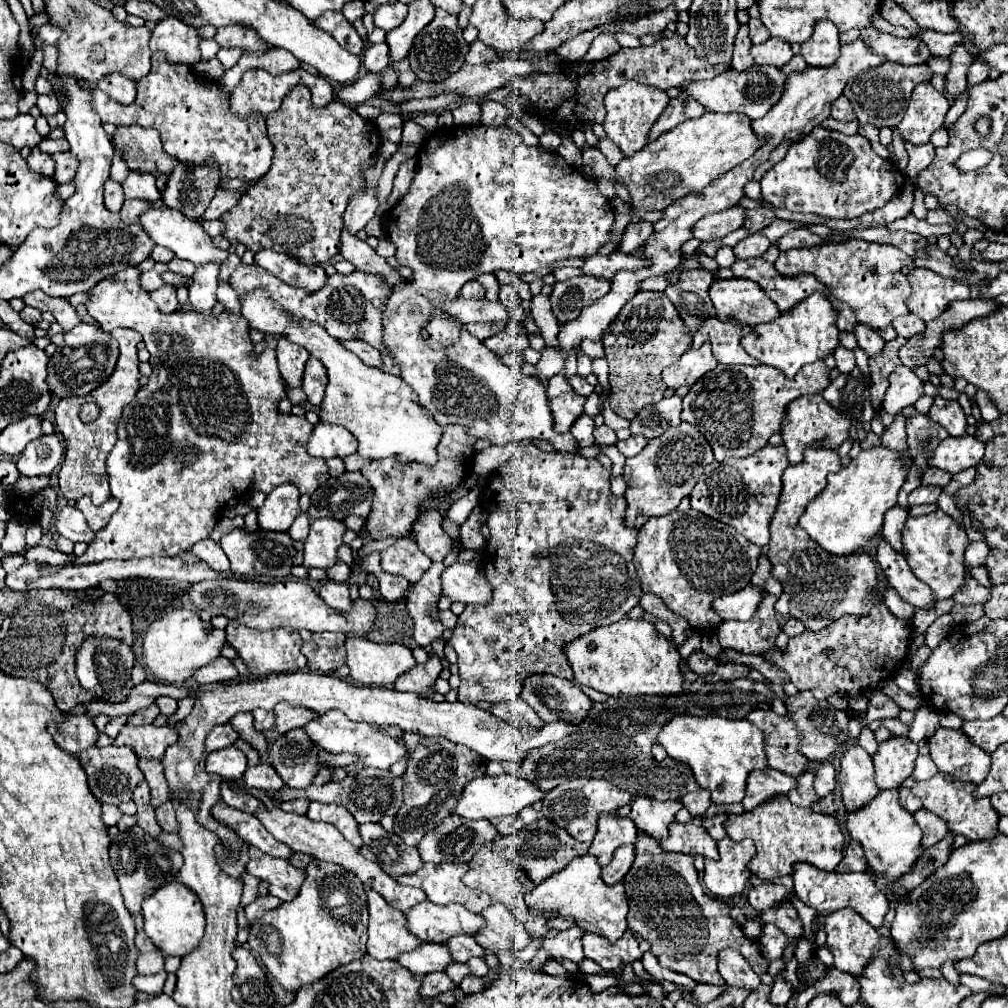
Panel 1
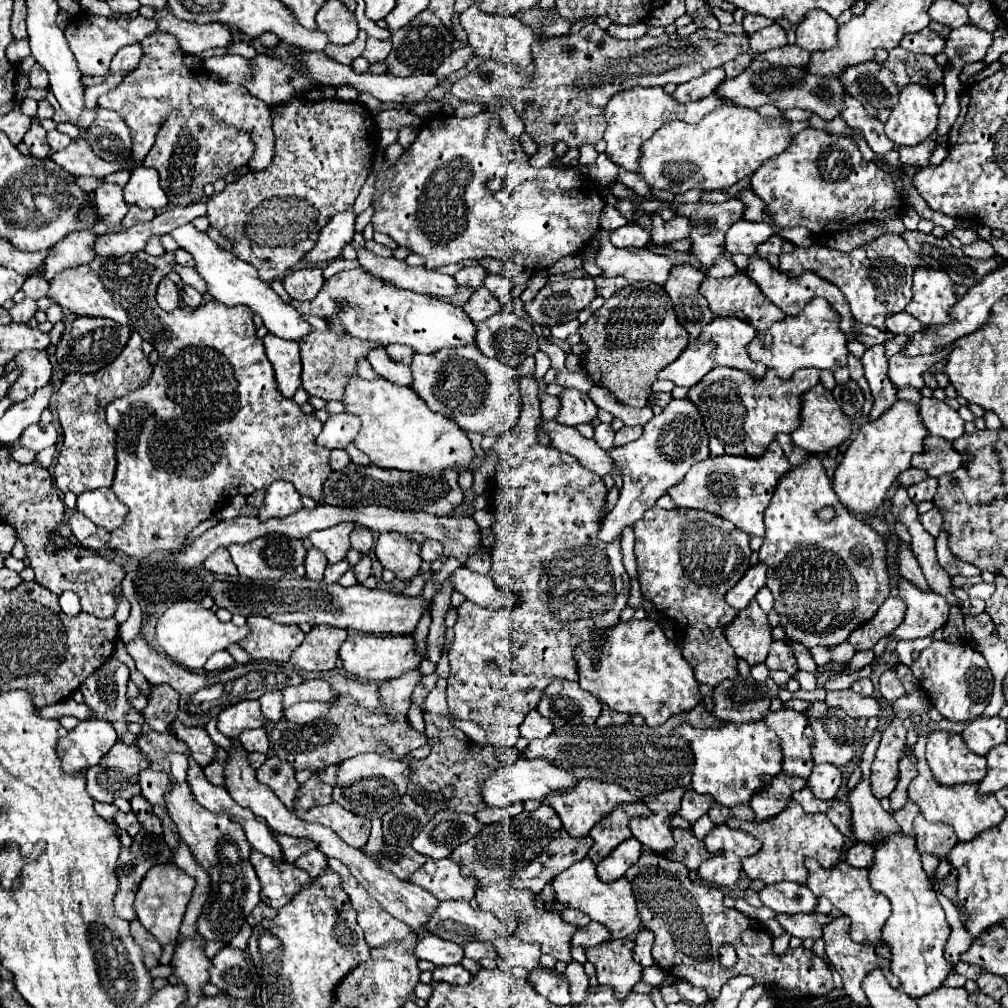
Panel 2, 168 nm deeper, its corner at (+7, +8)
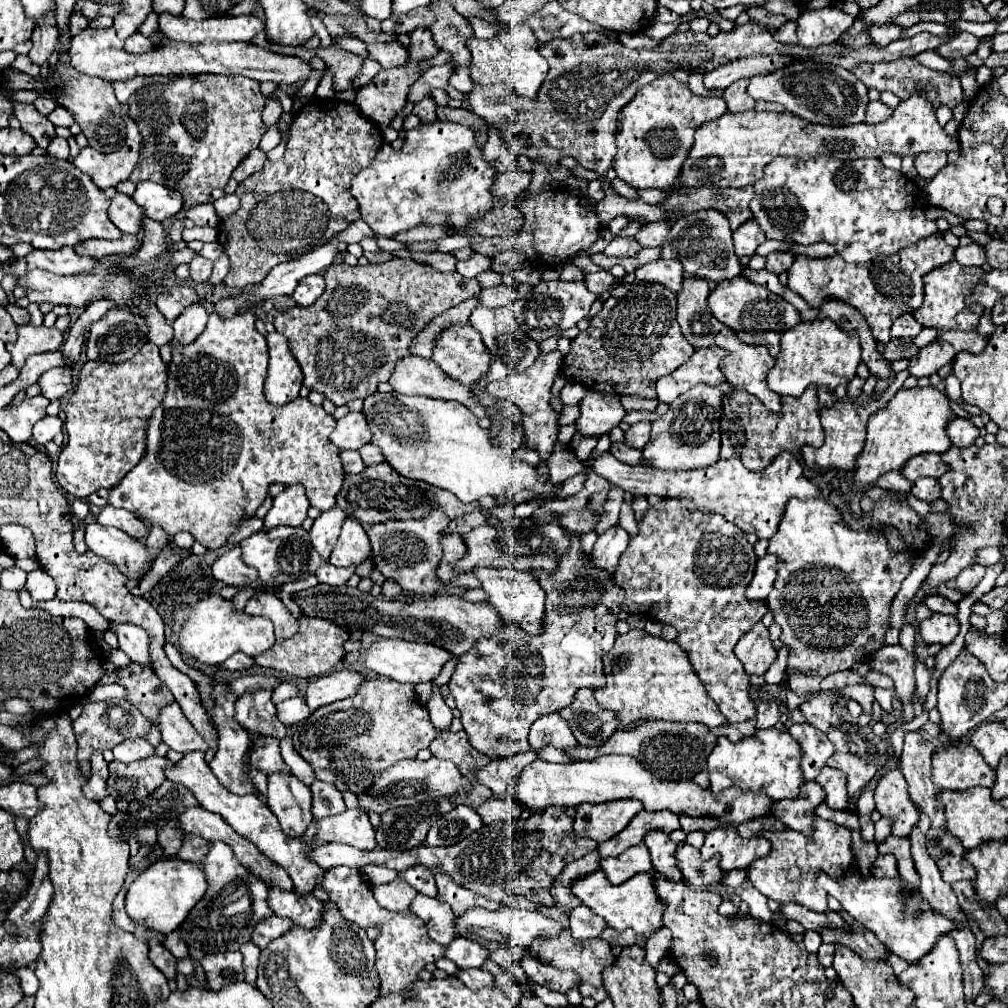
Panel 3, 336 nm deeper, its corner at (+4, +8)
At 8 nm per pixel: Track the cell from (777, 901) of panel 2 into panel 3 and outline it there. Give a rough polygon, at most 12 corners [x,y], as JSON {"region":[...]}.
{"region":[[796,903],[780,905],[788,919],[822,933],[830,927],[850,929],[836,913],[814,913]]}

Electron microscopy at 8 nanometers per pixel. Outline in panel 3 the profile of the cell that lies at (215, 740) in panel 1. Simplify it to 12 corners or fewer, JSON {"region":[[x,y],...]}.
{"region":[[272,689],[244,693],[236,721],[250,733],[284,739]]}

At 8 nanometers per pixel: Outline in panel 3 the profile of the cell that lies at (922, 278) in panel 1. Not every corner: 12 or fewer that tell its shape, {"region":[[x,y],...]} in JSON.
{"region":[[954,259],[924,275],[924,327],[974,331],[984,307],[968,307],[984,271]]}

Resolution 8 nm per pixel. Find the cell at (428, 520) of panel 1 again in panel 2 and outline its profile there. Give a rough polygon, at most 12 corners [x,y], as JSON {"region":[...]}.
{"region":[[433,539],[421,545],[421,559],[431,563],[443,555],[441,543]]}

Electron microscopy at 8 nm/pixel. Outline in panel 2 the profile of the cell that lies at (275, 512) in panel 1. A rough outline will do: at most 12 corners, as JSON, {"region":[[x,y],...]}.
{"region":[[277,479],[265,491],[259,519],[299,511],[293,483]]}

